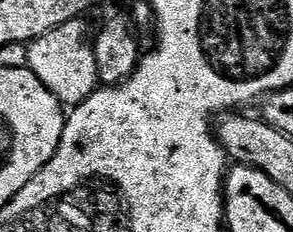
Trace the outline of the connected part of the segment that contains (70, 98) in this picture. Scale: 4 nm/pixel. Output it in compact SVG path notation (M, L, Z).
M85 18L73 19L44 33L39 39L32 40L28 45L26 66L57 97L59 103L70 109L84 102L100 86L94 44L88 41L92 31L86 28L86 22Z

